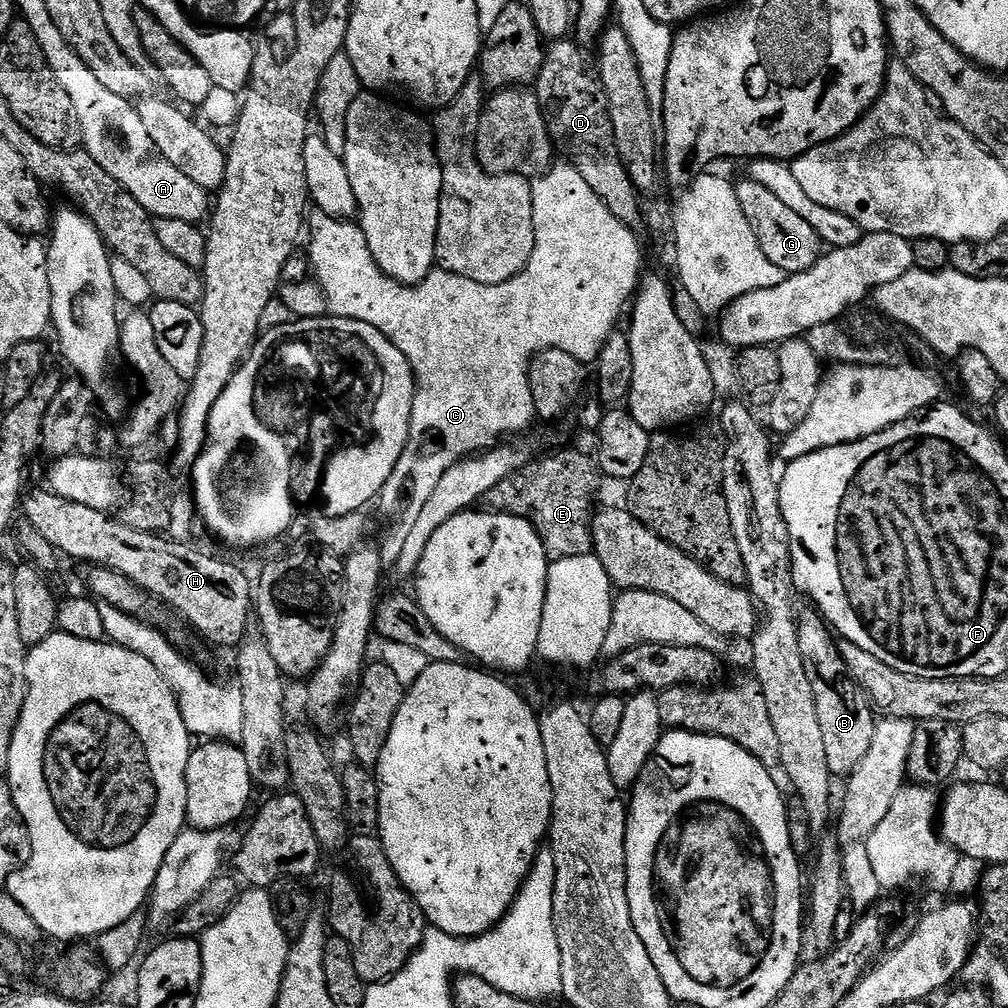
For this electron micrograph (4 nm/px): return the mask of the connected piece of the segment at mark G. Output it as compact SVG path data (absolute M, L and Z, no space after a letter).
M741 178L740 181L735 181L734 187L738 206L742 208L742 214L746 216L746 222L754 232L754 238L762 254L766 254L766 258L770 258L770 262L774 262L778 270L789 276L810 270L810 266L814 266L822 255L822 242L814 226L810 226L806 218L798 218L798 214L794 214L790 206L786 206L774 194L770 194L766 186L758 186L753 180Z

